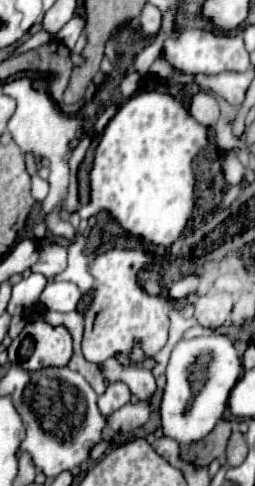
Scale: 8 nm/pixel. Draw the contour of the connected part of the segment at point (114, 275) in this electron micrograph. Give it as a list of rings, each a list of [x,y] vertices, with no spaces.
[[[111,249],[95,257],[91,265],[91,273],[95,277],[95,299],[85,313],[85,335],[83,335],[83,355],[87,361],[103,365],[109,357],[127,355],[127,351],[131,351],[135,343],[143,347],[143,355],[147,355],[147,359],[153,359],[167,343],[171,307],[167,299],[147,295],[137,285],[135,279],[135,275],[149,261],[151,261],[149,253],[129,249]]]

